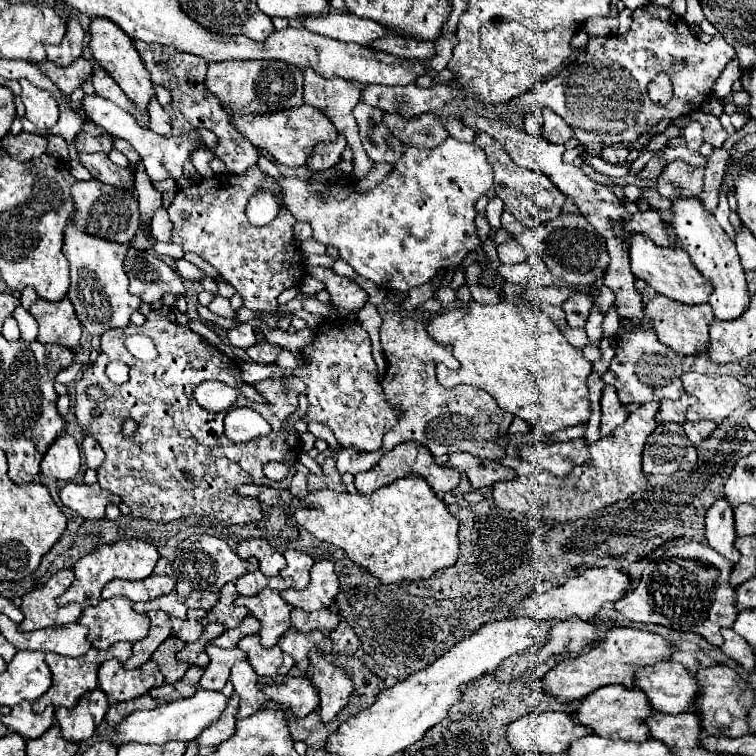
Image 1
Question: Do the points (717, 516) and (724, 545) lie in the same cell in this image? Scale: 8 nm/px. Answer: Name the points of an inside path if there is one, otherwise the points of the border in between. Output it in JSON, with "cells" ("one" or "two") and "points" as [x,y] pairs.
{"cells":"one","points":[[714,531]]}

